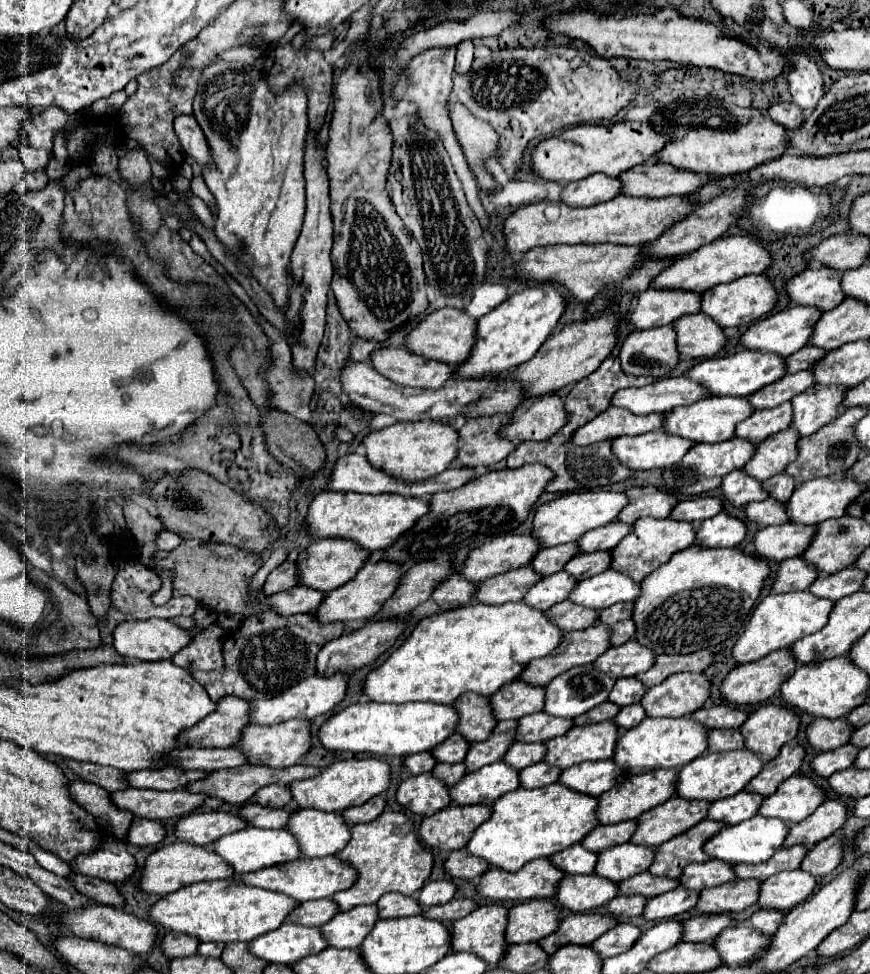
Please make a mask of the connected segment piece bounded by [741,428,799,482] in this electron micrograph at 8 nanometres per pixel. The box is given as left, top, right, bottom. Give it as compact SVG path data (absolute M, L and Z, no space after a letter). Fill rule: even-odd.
M793 428L769 436L767 440L757 444L755 456L741 470L759 482L781 474L783 468L797 456L797 440L799 434Z

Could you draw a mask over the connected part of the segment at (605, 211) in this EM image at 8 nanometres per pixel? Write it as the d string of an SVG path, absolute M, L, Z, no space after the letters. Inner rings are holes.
M617 196L615 200L601 202L589 208L569 208L565 204L559 204L559 216L551 220L545 216L545 206L549 206L549 202L527 204L505 218L503 238L509 254L527 252L535 246L547 244L643 244L655 240L665 228L669 228L673 222L683 220L695 210L695 206L685 200L685 196L669 196L657 200Z

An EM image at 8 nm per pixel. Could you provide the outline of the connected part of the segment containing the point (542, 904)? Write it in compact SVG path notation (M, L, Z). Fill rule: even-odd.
M529 900L523 904L515 904L509 908L505 942L521 944L541 940L557 930L559 916L561 910L547 900Z

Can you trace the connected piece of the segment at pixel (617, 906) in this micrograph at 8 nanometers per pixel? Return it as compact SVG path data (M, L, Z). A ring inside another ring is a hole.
M615 896L611 902L607 902L607 912L613 918L631 918L631 916L639 916L643 912L647 898L645 896Z

